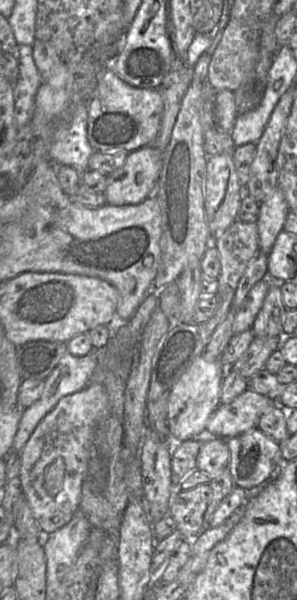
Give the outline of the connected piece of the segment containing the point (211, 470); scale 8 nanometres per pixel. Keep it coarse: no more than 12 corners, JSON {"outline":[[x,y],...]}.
{"outline":[[227,440],[201,443],[196,467],[208,476],[228,468]]}

